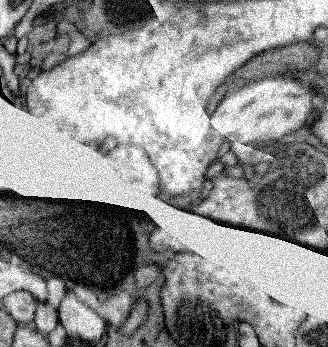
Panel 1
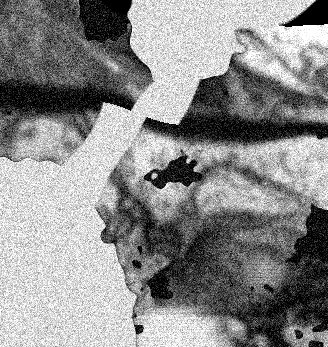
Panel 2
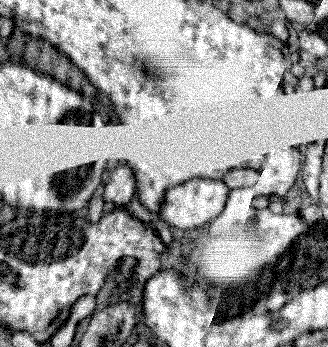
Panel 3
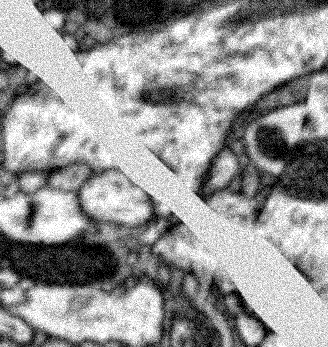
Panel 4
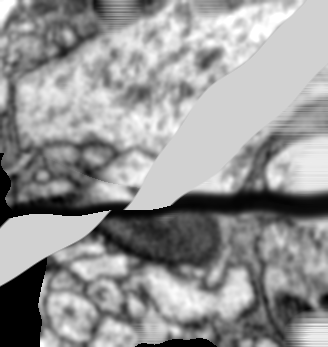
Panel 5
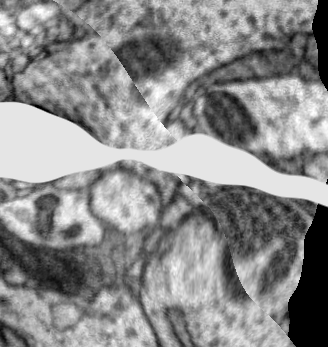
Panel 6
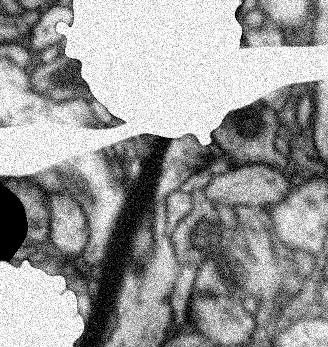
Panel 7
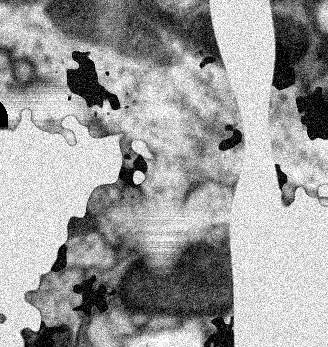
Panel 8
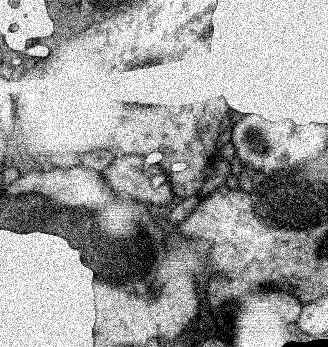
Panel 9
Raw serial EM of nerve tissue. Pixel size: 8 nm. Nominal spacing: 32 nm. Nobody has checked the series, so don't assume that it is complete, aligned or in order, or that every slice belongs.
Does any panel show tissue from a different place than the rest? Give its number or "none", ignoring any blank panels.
7

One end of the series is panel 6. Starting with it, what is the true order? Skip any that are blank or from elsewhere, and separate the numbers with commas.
6, 3, 4, 9, 5, 8, 1, 2

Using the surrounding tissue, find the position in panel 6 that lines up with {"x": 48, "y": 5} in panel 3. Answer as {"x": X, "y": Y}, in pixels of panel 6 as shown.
{"x": 259, "y": 17}

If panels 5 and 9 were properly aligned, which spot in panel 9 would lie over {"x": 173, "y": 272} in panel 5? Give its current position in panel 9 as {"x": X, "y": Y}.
{"x": 116, "y": 296}

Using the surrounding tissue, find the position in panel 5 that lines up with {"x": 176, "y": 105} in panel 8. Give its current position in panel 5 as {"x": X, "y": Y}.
{"x": 166, "y": 68}

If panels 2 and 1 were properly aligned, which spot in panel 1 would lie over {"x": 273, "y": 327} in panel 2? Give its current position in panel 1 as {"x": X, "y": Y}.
{"x": 29, "y": 275}

